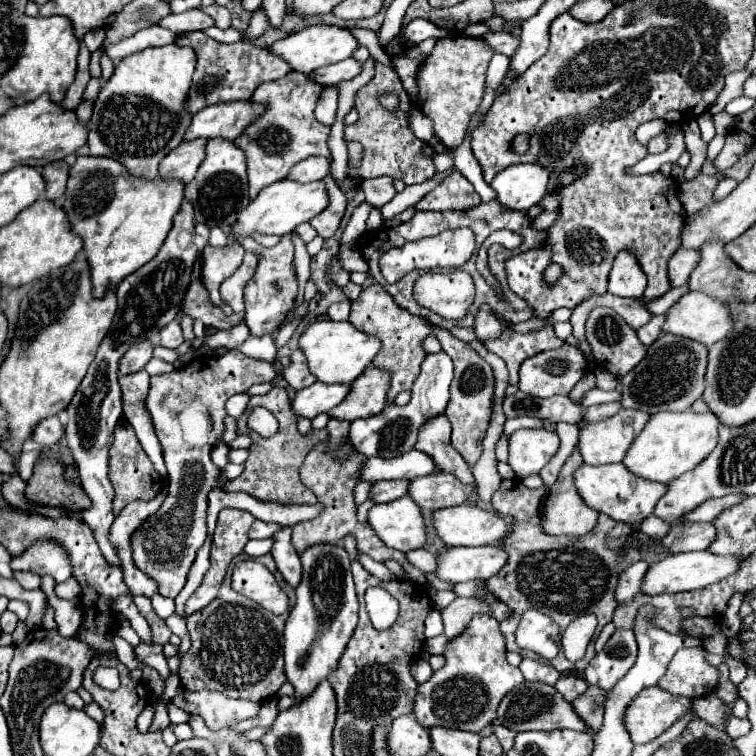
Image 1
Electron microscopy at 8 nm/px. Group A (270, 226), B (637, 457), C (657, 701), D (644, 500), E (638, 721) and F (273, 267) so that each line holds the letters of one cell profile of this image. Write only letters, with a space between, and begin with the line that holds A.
A
B
C E
D
F

